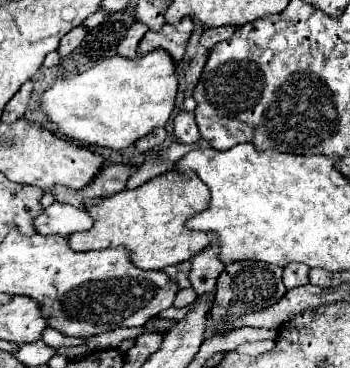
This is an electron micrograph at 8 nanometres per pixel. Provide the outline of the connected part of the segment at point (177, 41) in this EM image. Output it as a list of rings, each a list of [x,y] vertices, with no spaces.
[[[183,18],[183,22],[179,22],[179,26],[165,24],[157,32],[147,32],[143,36],[143,40],[139,42],[139,56],[145,56],[155,48],[163,48],[171,54],[173,62],[179,62],[185,54],[185,46],[191,36],[191,30],[193,30],[191,18]]]

